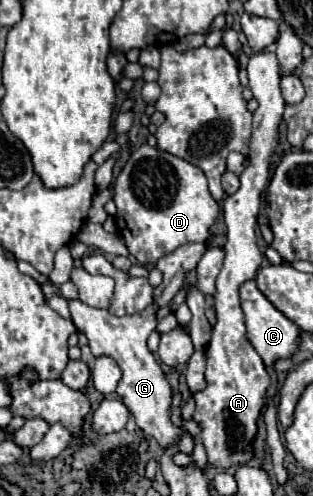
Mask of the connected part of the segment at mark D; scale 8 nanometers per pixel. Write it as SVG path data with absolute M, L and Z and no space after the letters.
M149 144L131 152L117 176L113 200L117 204L117 232L125 238L131 256L145 266L153 266L161 256L175 252L179 246L205 242L221 212L199 166Z

